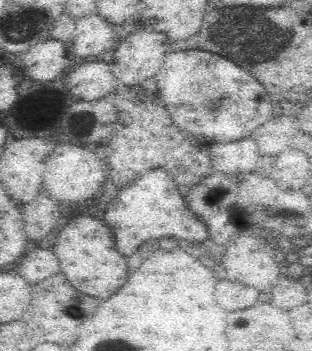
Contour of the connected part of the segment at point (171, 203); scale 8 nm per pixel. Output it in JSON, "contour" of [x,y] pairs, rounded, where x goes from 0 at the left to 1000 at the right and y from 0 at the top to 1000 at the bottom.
{"contour":[[[529,481],[471,487],[446,510],[433,510],[413,533],[394,533],[369,556],[369,567],[356,567],[330,624],[369,670],[375,715],[407,732],[426,726],[439,704],[478,681],[567,675],[599,687],[651,687],[670,675],[657,632],[641,621],[631,630],[631,618],[606,601],[580,550],[567,544],[554,499],[542,499]]]}

